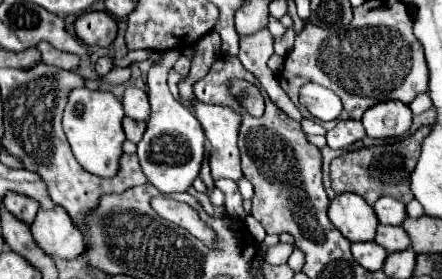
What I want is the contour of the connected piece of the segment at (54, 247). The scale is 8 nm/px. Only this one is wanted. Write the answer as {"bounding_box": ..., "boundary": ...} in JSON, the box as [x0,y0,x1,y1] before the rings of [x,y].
{"bounding_box":[32,206,84,260],"boundary":[[[56,206],[54,210],[40,208],[32,228],[36,244],[48,254],[64,260],[72,260],[84,252],[84,238],[70,222],[66,210]]]}

